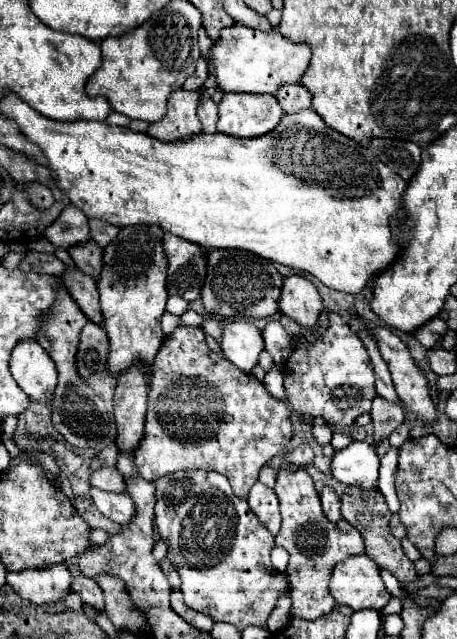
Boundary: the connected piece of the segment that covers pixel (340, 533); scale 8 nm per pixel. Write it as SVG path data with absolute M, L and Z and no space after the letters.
M279 468L275 494L281 502L281 530L275 536L275 544L289 552L289 566L285 570L291 590L293 608L291 614L301 620L313 620L329 614L335 608L333 596L329 594L329 570L345 560L349 554L361 554L365 550L361 534L349 526L349 522L331 522L321 508L319 494L315 490L313 478L303 470Z

